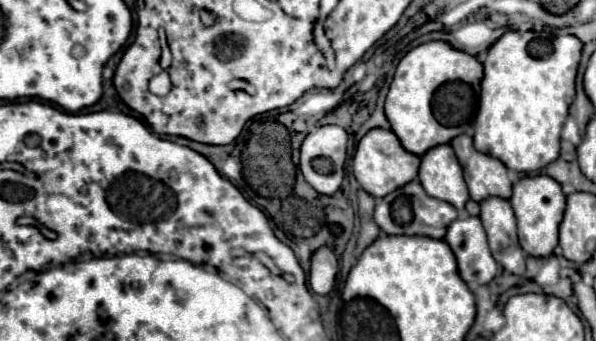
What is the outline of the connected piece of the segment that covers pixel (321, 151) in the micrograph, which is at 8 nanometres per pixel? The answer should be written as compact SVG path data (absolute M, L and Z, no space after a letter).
M341 126L315 128L301 144L299 168L319 194L335 194L343 182L347 132Z

